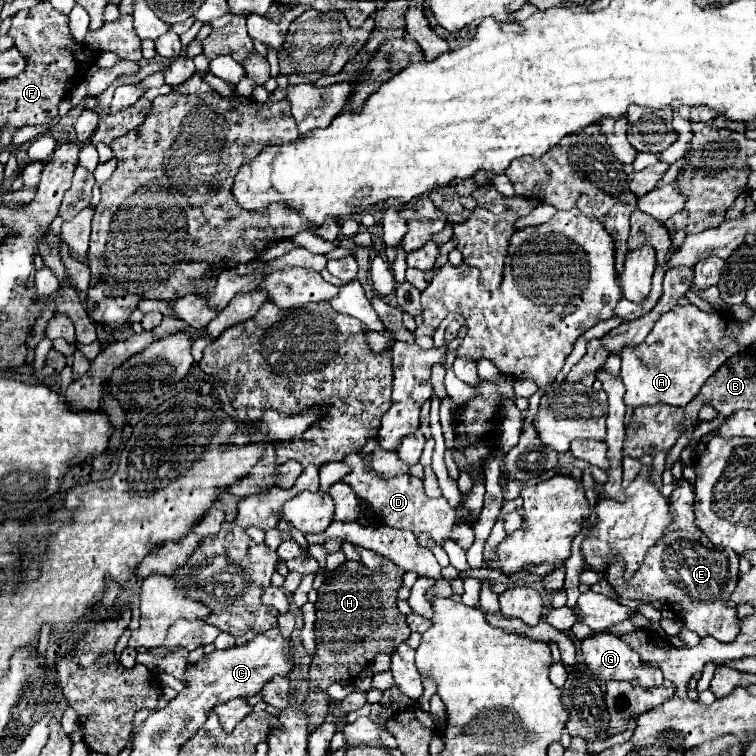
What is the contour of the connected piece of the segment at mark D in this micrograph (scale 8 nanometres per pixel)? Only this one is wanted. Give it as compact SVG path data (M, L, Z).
M355 452L351 456L345 456L343 460L345 464L349 464L353 468L351 474L347 474L343 480L355 490L355 494L369 502L369 506L373 508L375 516L387 524L387 526L393 526L393 528L405 528L405 530L411 530L413 534L419 534L419 532L427 532L437 544L443 544L445 538L449 538L449 532L455 524L455 518L457 516L463 516L467 518L469 516L469 510L463 508L463 504L455 510L447 504L445 498L427 498L425 490L423 490L423 482L409 476L409 474L403 474L399 478L379 478L373 470L371 472L365 472L365 464L363 464L363 454L361 452Z

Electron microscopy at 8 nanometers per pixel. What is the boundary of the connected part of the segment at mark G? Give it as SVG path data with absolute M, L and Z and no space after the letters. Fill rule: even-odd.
M595 634L591 638L585 638L581 642L581 652L583 658L589 666L589 670L595 674L595 678L609 682L609 680L629 680L635 686L643 686L643 688L657 688L663 684L663 672L657 668L651 668L647 664L643 664L641 656L637 652L633 652L621 638L613 636L613 634Z

